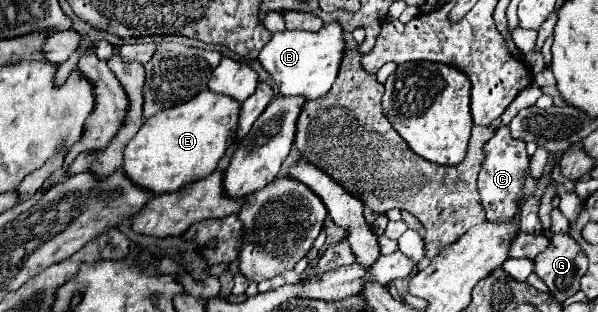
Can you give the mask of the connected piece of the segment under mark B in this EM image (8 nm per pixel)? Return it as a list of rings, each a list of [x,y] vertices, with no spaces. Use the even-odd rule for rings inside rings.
[[[331,22],[325,24],[319,32],[275,32],[257,58],[261,66],[273,76],[281,96],[301,96],[305,100],[317,100],[325,96],[335,82],[339,60],[343,58],[343,48],[343,30],[337,22]]]

